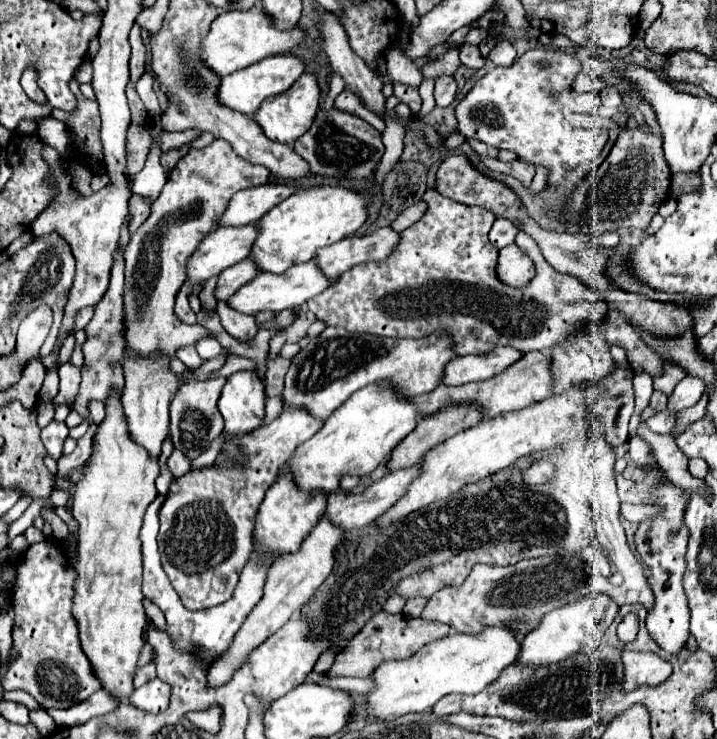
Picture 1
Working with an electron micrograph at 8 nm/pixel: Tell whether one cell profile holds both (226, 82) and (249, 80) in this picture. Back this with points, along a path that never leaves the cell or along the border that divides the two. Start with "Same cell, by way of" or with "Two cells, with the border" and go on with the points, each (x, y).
Same cell, by way of (237, 82)

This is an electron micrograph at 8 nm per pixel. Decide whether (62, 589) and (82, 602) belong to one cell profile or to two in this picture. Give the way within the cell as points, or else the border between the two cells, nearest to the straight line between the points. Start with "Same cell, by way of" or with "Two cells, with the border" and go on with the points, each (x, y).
Two cells, with the border (73, 564), (76, 571), (76, 581), (72, 598), (72, 616), (74, 616), (78, 627), (82, 654), (87, 656), (93, 673), (100, 680)

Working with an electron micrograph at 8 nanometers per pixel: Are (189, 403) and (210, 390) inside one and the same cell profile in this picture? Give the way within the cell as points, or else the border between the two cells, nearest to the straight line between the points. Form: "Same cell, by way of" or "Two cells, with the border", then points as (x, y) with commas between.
Same cell, by way of (200, 395)

